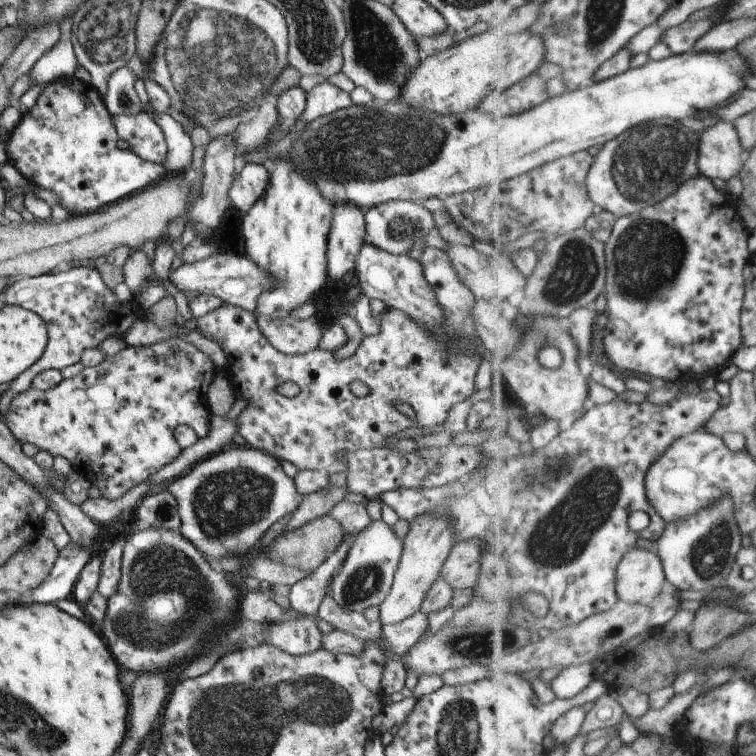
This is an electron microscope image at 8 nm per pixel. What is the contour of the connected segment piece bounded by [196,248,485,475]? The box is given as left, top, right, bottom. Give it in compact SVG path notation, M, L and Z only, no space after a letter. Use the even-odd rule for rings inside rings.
M426 248L423 250L421 257L418 259L420 266L422 267L422 274L427 282L427 285L431 288L431 291L434 293L436 304L440 307L442 311L442 330L443 332L440 335L435 336L433 333L430 333L427 329L424 329L421 325L417 325L415 321L409 319L402 311L387 309L385 314L379 318L378 321L378 332L375 335L364 337L362 342L359 344L359 347L353 356L345 358L345 360L335 360L332 356L332 352L323 351L315 348L314 350L308 351L307 353L302 353L299 355L285 355L281 352L272 348L267 340L261 335L261 332L256 326L255 316L256 314L248 314L245 310L239 309L235 306L225 305L224 303L220 308L213 310L205 314L201 318L197 318L196 330L205 338L214 341L219 345L223 353L227 358L227 362L221 368L222 372L227 376L229 383L231 384L235 398L247 398L249 402L247 406L239 414L238 418L234 421L236 422L237 433L245 441L245 446L250 449L256 449L257 451L263 451L267 455L270 455L278 462L284 461L285 463L293 464L299 471L303 470L324 470L327 474L331 475L332 473L343 473L346 471L345 466L338 460L338 455L343 451L357 451L358 449L371 449L371 448L385 448L393 450L393 436L399 434L405 428L411 428L411 426L419 426L421 428L433 428L437 424L443 423L447 418L447 412L449 407L457 402L465 400L473 394L480 394L480 383L483 380L483 370L484 364L482 364L482 359L485 359L485 352L481 346L481 342L476 334L472 318L470 317L473 306L474 306L474 296L467 289L467 286L462 283L461 280L457 277L457 274L453 271L450 261L444 252L438 250L437 248ZM352 381L361 381L367 388L367 396L363 398L357 398L351 394L349 390L349 384ZM292 382L293 384L299 387L299 394L293 396L293 398L285 398L280 396L273 391L278 385ZM393 402L401 402L401 404L407 404L413 410L413 418L407 418L403 416L399 410L395 410L393 407Z

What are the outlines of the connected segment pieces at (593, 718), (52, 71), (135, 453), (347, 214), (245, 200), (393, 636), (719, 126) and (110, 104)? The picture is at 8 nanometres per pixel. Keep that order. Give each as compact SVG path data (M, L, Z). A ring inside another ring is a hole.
M610 694L600 696L594 702L593 708L588 712L587 718L579 736L585 736L591 730L601 730L603 727L616 726L627 716L627 710L617 702Z
M67 17L59 23L57 43L41 56L27 72L32 85L45 85L74 74L76 59L71 47L71 20Z
M171 338L165 341L159 340L150 346L128 346L112 356L104 356L103 362L93 366L92 368L83 368L79 374L75 374L73 378L61 380L56 386L50 390L40 392L29 386L28 390L19 392L14 395L9 402L8 410L3 418L4 426L8 432L19 442L28 443L35 446L38 451L47 452L51 457L61 456L69 462L71 469L77 474L83 476L91 485L95 485L102 498L114 500L124 496L131 488L137 487L141 482L147 480L155 472L158 472L164 465L171 463L181 452L179 444L173 436L173 430L179 425L185 425L195 432L197 439L201 439L208 432L208 407L206 395L217 374L217 368L213 366L213 362L209 360L201 350L197 350L192 344L183 342L181 338Z
M339 202L332 208L332 224L326 239L326 275L341 280L353 271L355 256L368 239L364 230L363 214L356 206Z
M246 163L241 172L232 178L228 191L229 206L244 216L249 208L263 196L268 184L268 172L259 164Z
M420 611L402 622L383 625L381 627L381 636L385 645L383 648L401 659L402 655L420 640L425 628L428 628L427 617Z
M719 121L701 135L698 165L701 174L710 180L729 182L731 178L739 178L748 156L730 121Z
M128 67L119 68L106 81L105 109L111 115L137 115L140 113L140 100L133 88L136 77Z

